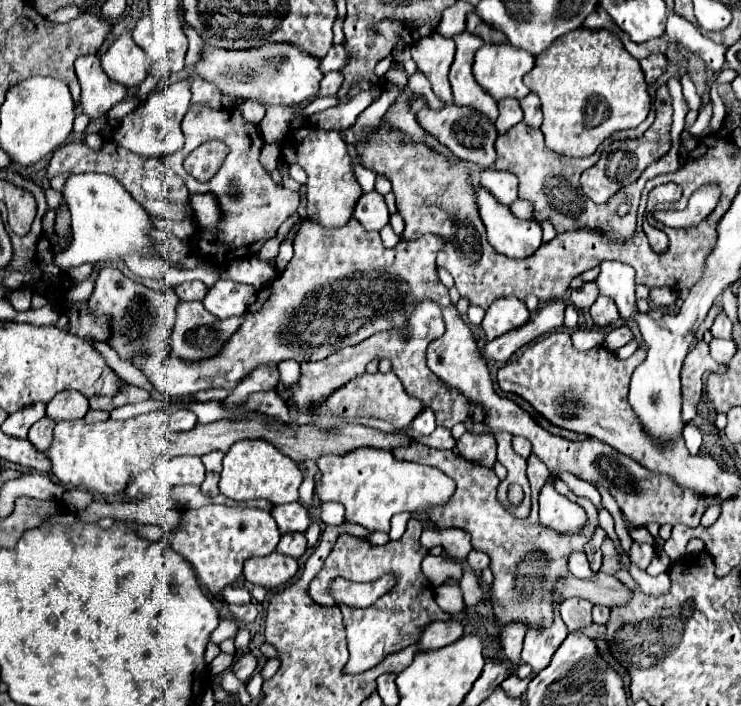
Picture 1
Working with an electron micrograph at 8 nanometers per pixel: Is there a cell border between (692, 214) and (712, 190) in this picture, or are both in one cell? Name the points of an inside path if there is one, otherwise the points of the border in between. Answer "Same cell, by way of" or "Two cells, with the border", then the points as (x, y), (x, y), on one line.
Same cell, by way of (693, 211)

